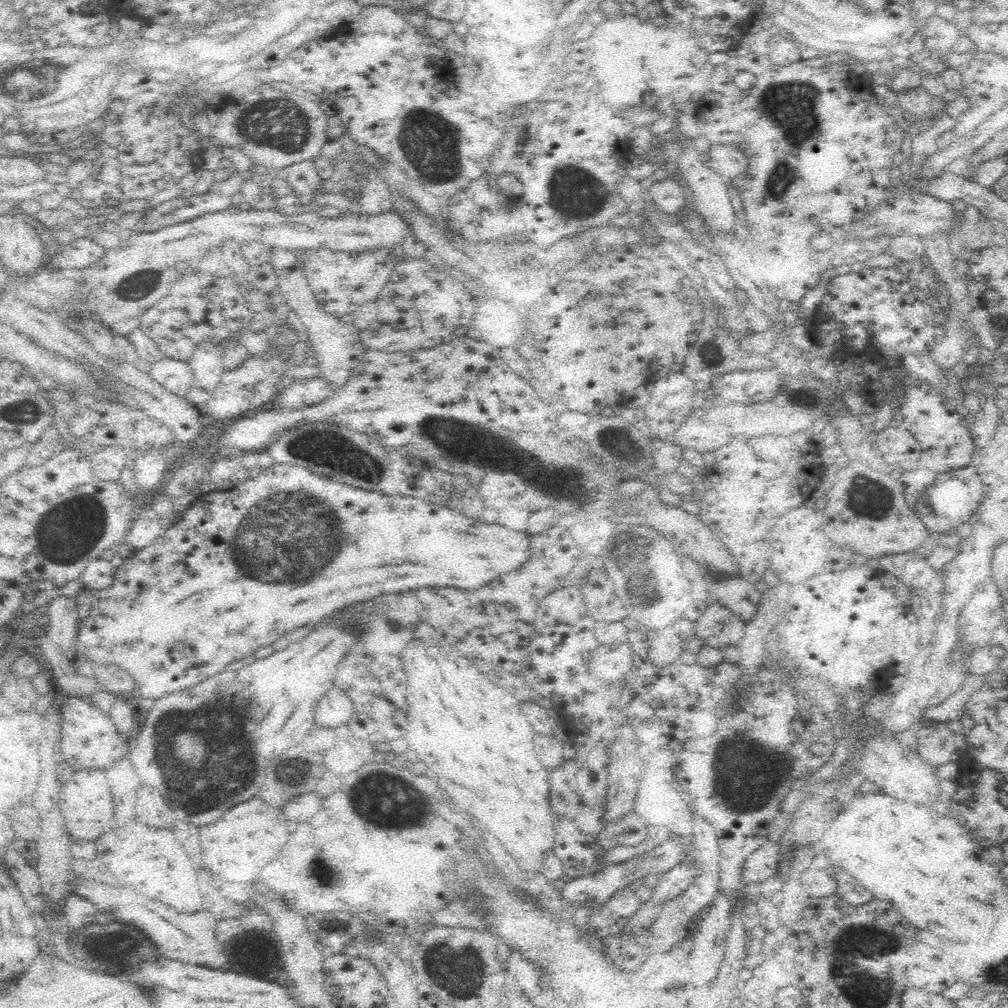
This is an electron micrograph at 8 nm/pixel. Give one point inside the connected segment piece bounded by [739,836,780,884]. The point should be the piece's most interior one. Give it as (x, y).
(762, 864)

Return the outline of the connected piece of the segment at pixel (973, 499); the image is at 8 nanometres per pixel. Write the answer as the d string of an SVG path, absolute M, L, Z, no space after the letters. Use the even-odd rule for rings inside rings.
M975 465L950 468L938 474L926 492L920 496L913 511L919 515L926 528L934 528L934 531L957 529L965 531L976 512L982 491L983 484L981 484Z

